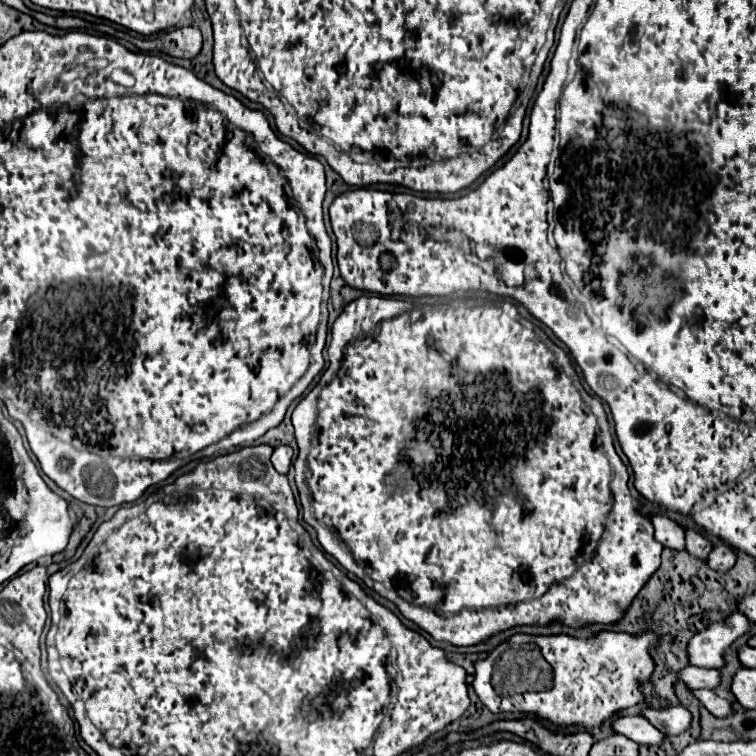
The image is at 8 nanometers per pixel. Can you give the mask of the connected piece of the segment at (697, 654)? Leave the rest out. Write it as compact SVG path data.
M734 612L724 622L716 622L710 628L692 636L688 644L688 660L692 666L716 668L720 670L726 664L726 650L740 636L748 634L752 620L742 612Z

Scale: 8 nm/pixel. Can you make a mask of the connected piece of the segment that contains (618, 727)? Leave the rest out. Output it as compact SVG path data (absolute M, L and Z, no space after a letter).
M622 716L614 722L614 730L642 746L660 746L666 738L644 716Z

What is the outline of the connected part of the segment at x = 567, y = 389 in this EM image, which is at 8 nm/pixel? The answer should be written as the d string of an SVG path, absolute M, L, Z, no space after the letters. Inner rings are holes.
M360 296L358 300L350 302L334 322L332 344L328 348L329 365L322 373L319 383L301 399L292 412L291 421L299 447L298 457L293 465L296 472L295 483L304 508L304 520L316 528L322 548L332 554L348 572L354 572L358 578L362 578L368 588L392 600L406 618L430 632L436 640L444 640L456 646L478 644L492 634L498 634L518 624L548 624L550 620L562 620L564 624L574 628L594 622L612 624L622 616L624 608L632 602L632 598L660 566L660 554L664 546L654 540L652 522L644 518L632 504L628 490L628 470L612 446L613 437L608 430L602 401L591 394L588 400L581 397L573 384L573 377L577 373L568 353L551 340L542 340L536 334L537 328L528 320L520 320L516 306L510 302L468 308L414 306L410 310L410 306L396 300ZM599 417L604 422L602 430L598 425Z

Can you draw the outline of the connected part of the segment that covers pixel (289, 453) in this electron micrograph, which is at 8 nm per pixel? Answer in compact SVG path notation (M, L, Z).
M286 444L274 448L272 464L274 464L274 468L276 468L278 474L288 474L290 464L292 464L292 456L294 456L294 450L290 446L286 446Z

